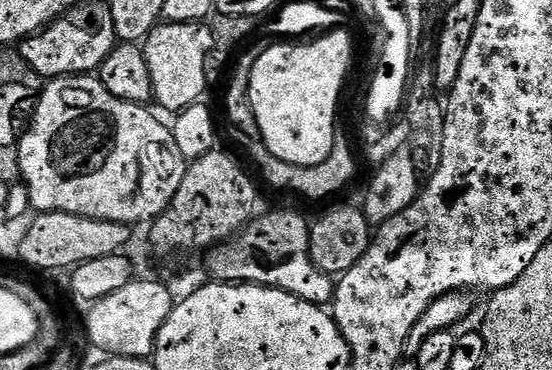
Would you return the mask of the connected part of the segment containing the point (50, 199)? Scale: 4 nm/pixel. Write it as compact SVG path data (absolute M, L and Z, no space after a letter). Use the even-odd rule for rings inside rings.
M83 75L80 77L56 77L45 82L44 88L37 100L37 105L33 109L33 116L30 117L27 129L21 134L17 142L19 153L19 171L21 180L30 189L30 208L38 213L67 213L68 215L80 215L88 219L97 221L111 221L137 227L141 221L145 223L153 222L172 203L176 191L180 191L180 183L184 179L188 168L185 157L180 155L180 147L176 147L176 139L171 126L166 125L158 117L153 117L149 113L146 105L137 105L135 101L121 101L104 83L94 75Z

